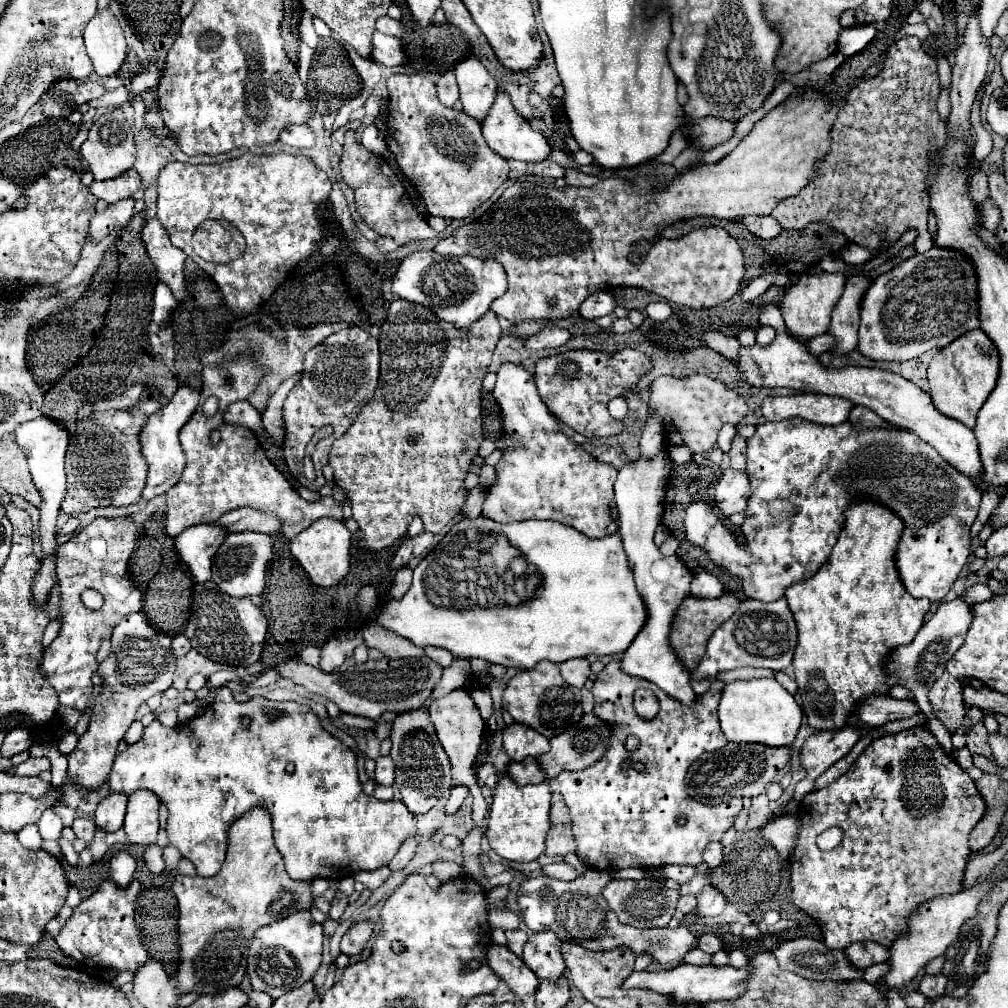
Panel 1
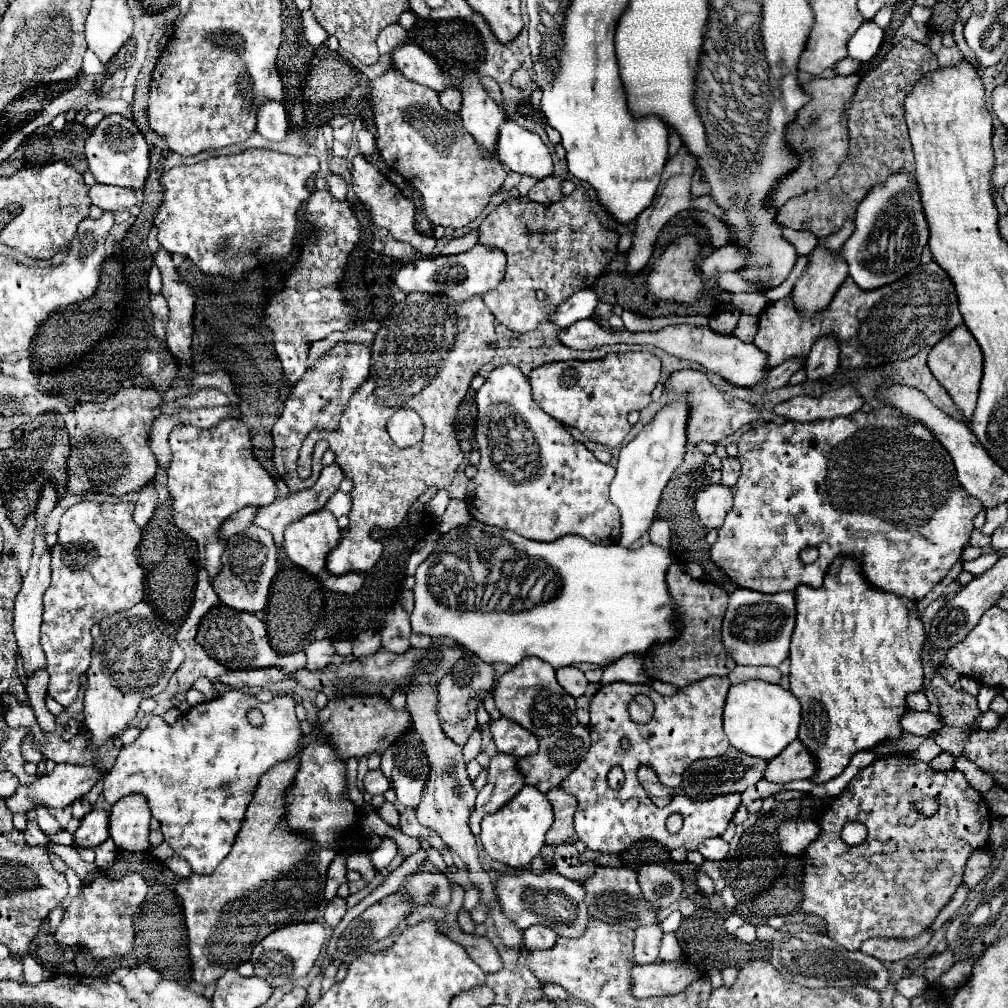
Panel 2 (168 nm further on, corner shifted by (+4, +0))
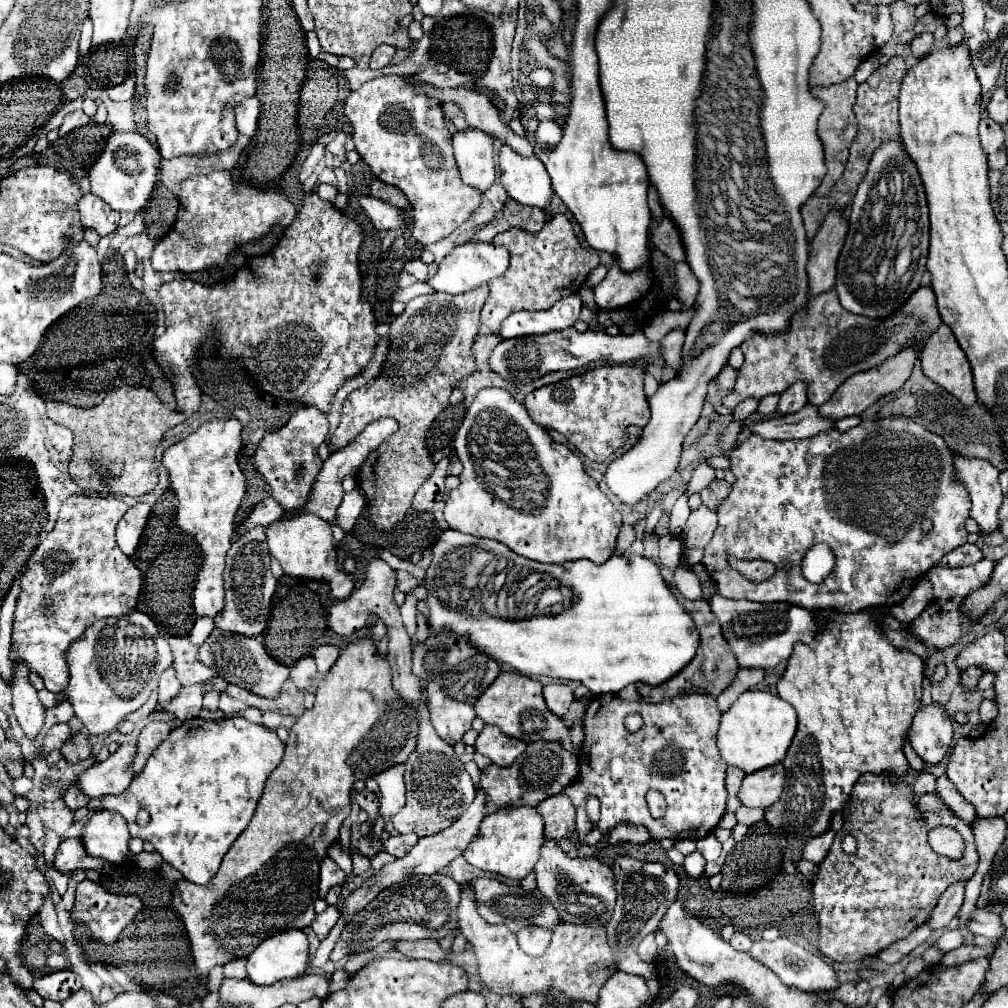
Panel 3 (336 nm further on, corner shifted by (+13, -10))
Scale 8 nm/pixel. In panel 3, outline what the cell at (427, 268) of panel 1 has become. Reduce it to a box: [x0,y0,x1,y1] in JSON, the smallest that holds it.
[428,242,510,294]

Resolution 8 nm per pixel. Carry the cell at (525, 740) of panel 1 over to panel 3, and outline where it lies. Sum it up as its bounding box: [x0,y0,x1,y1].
[476,726,526,766]

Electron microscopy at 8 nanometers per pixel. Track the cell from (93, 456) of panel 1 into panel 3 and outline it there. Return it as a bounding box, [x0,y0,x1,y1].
[48,386,186,496]

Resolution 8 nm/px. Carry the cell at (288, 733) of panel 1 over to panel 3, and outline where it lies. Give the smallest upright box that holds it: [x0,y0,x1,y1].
[102,714,284,884]

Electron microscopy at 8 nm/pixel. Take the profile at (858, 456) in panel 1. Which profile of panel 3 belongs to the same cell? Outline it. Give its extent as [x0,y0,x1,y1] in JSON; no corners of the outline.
[702,418,970,612]

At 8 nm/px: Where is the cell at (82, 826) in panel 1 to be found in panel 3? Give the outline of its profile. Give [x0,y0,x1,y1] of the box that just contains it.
[64,784,90,812]

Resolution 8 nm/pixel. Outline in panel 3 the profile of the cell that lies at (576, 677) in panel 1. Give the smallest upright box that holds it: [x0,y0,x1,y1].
[544,684,574,716]

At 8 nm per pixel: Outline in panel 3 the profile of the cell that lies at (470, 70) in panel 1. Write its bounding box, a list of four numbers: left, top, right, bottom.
[454,130,496,192]

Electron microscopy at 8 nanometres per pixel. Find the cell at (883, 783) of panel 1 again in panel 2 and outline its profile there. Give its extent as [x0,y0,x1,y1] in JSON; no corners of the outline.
[759,752,991,950]

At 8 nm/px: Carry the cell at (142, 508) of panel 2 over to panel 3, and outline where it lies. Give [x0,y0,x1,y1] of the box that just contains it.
[116,504,150,556]

